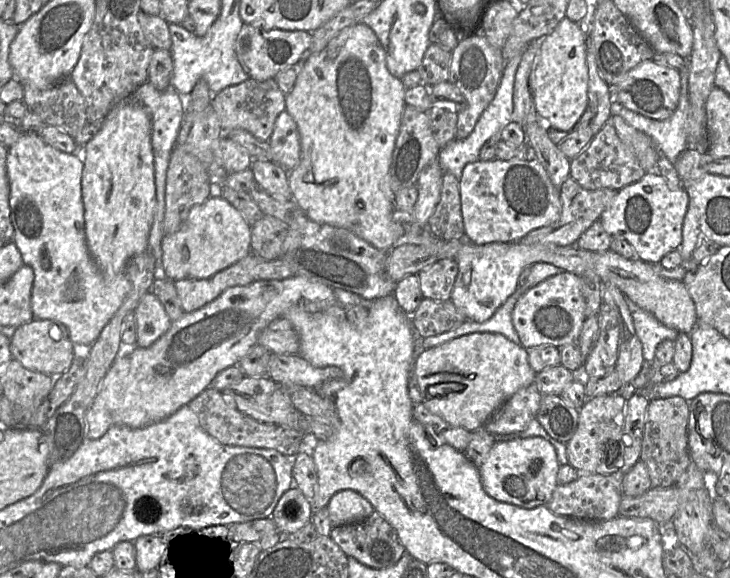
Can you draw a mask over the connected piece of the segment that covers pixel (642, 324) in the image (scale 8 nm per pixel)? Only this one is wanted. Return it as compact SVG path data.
M626 298L634 327L642 344L642 354L646 362L655 360L657 345L663 340L675 341L679 331L667 327L661 323L653 314L642 309L631 299Z

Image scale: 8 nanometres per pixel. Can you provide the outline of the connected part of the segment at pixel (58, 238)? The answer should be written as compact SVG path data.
M24 131L18 141L8 147L6 169L10 188L11 221L14 227L13 242L21 252L23 264L34 271L31 295L34 319L60 322L67 328L73 343L92 345L124 302L131 290L131 283L125 272L104 273L88 249L81 189L83 158L79 152L66 153L51 146L40 133Z

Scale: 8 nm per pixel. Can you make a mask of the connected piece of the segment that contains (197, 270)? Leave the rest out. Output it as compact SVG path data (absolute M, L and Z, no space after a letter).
M209 197L191 208L180 229L161 241L162 275L172 281L207 279L250 253L251 226L223 197Z

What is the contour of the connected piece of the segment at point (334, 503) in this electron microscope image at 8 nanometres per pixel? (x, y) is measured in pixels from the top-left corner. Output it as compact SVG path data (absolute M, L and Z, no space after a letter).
M345 489L335 493L328 502L327 510L335 526L358 522L368 518L374 508L371 503L358 492Z

